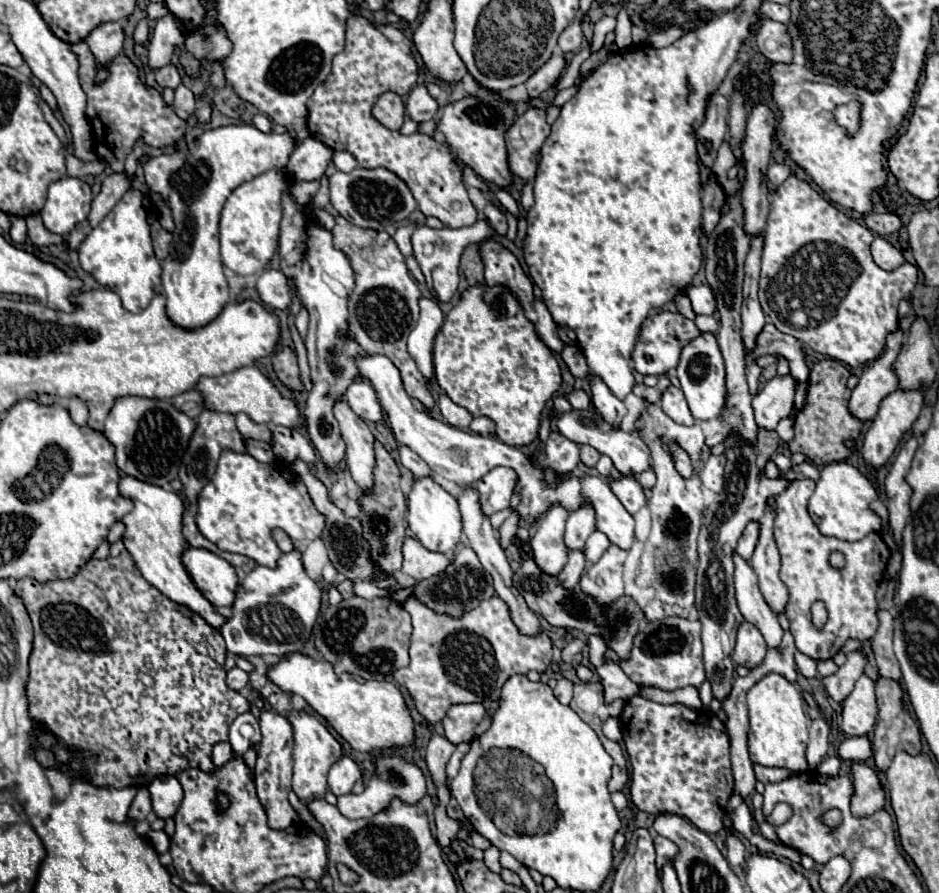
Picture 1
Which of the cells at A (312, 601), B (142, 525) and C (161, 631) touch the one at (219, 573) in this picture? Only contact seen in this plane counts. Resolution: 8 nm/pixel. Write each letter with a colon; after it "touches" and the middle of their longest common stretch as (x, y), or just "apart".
A: touches (236, 594)
B: touches (193, 579)
C: apart

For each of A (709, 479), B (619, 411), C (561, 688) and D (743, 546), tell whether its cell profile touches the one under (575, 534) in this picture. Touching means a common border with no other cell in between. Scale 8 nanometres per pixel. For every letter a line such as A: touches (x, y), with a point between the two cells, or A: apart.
A: apart
B: apart
C: apart
D: apart

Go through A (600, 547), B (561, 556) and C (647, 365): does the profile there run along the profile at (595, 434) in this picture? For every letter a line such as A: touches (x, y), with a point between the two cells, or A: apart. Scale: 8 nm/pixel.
A: apart
B: apart
C: apart

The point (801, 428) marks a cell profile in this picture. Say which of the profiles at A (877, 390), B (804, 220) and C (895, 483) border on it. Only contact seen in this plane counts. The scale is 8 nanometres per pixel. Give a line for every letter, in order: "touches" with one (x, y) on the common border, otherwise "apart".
A: touches (850, 410)
B: touches (840, 362)
C: apart

